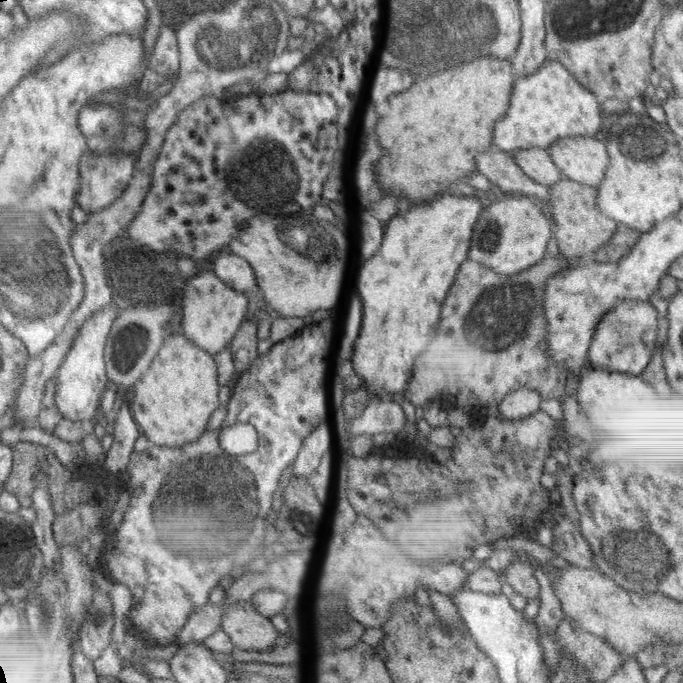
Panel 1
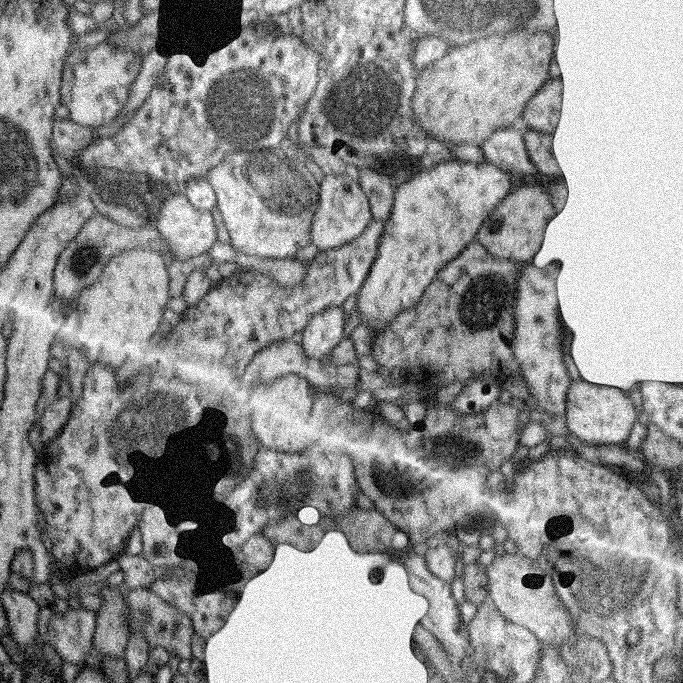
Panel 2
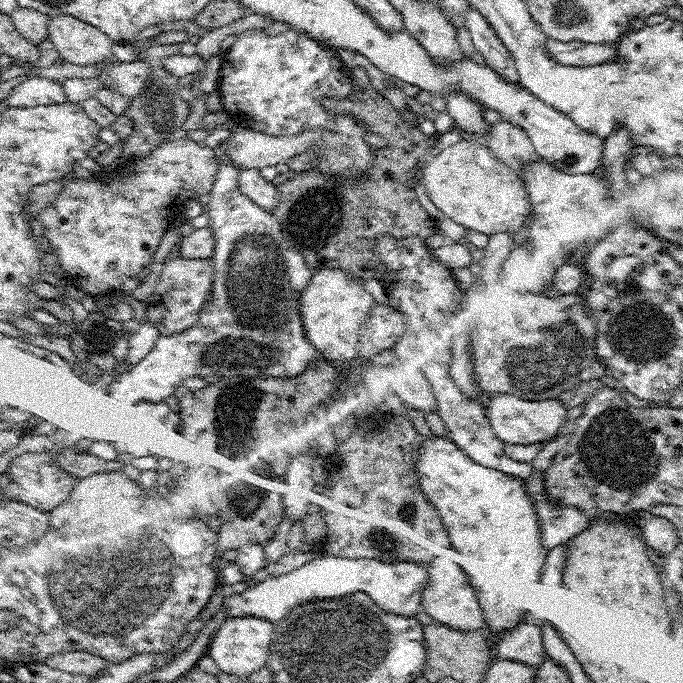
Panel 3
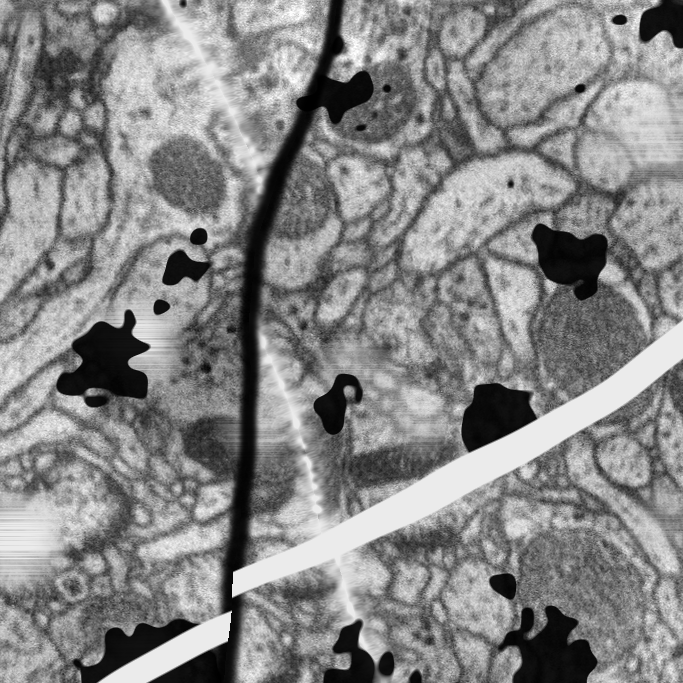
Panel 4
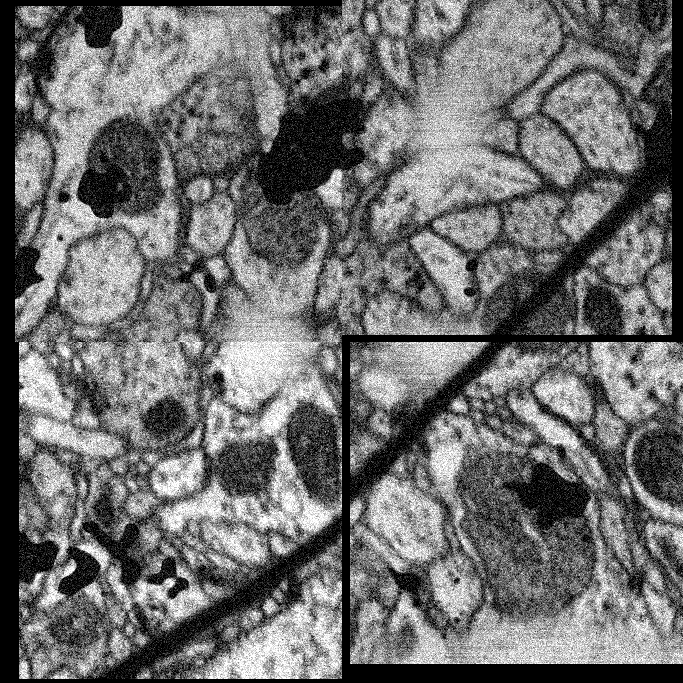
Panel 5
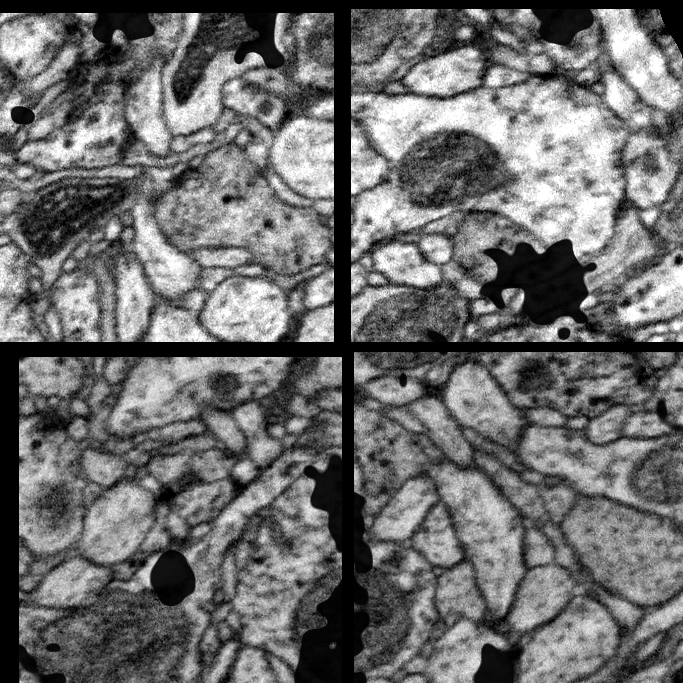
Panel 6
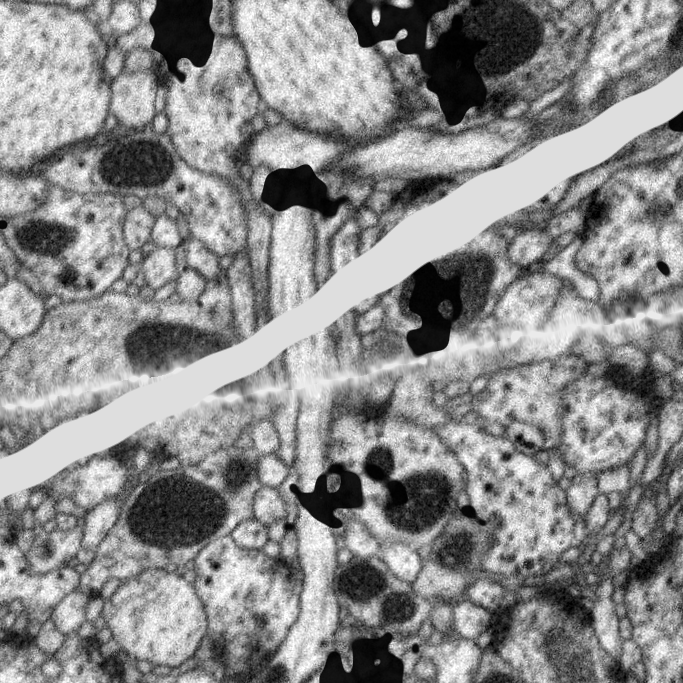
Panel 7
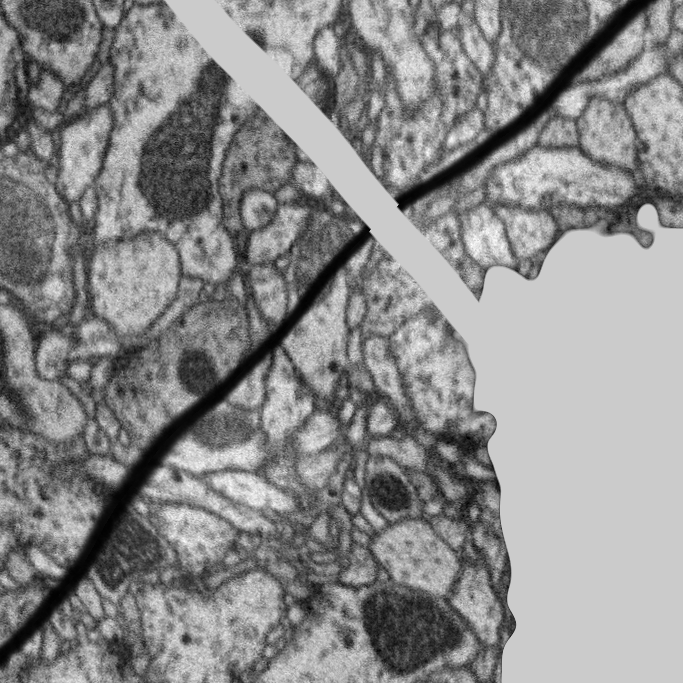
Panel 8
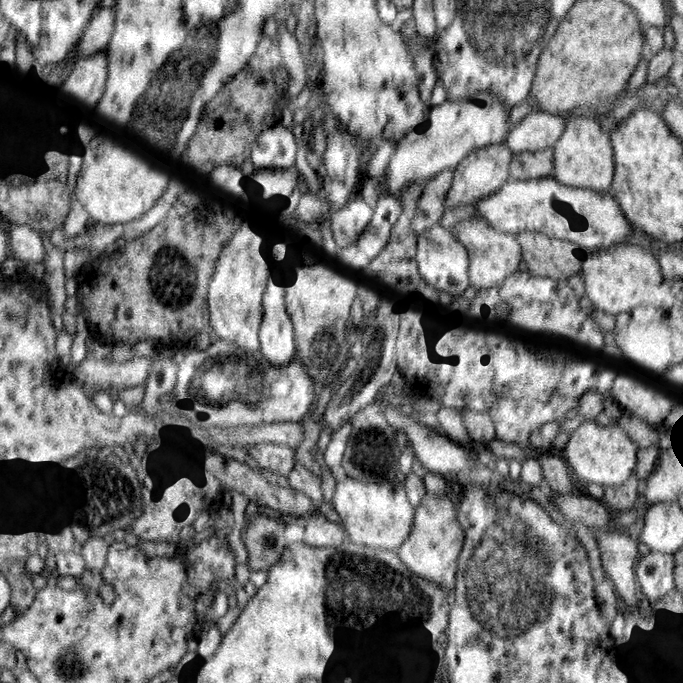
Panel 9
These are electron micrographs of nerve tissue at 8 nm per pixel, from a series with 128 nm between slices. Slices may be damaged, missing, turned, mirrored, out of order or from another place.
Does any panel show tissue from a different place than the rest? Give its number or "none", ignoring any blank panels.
7

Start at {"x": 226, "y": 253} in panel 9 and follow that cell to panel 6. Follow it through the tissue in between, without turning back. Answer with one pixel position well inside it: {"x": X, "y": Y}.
{"x": 249, "y": 311}

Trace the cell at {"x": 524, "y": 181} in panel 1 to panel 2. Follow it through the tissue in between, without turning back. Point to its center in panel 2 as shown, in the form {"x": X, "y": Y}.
{"x": 507, "y": 148}

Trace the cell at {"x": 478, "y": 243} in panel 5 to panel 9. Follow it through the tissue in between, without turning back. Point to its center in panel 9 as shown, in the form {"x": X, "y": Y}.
{"x": 494, "y": 255}

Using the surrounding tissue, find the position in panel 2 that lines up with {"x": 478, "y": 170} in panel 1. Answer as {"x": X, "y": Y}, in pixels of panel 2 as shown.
{"x": 494, "y": 153}

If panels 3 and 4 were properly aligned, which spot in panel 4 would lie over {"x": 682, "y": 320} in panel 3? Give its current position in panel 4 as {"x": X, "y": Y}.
{"x": 275, "y": 69}

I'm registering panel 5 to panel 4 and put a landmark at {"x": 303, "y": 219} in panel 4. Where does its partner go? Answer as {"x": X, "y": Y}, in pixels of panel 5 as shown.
{"x": 290, "y": 229}

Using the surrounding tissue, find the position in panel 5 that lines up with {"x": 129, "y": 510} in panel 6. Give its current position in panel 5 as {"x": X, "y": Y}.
{"x": 376, "y": 489}

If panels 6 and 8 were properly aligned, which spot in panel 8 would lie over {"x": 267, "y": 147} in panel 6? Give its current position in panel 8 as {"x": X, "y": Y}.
{"x": 116, "y": 345}

